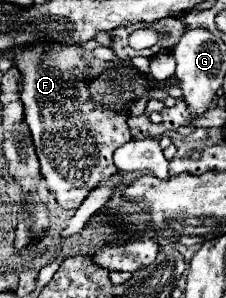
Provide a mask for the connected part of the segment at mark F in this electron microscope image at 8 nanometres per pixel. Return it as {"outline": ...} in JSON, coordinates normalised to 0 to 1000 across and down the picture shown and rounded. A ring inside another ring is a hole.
{"outline":[[[230,148],[230,154],[150,154],[115,161],[115,174],[71,181],[71,221],[97,242],[97,342],[106,342],[106,396],[133,430],[159,523],[177,537],[177,577],[212,617],[212,638],[239,651],[274,698],[345,698],[363,671],[416,638],[451,604],[487,597],[513,577],[496,544],[496,517],[522,490],[575,470],[566,443],[566,389],[504,383],[478,362],[451,362],[389,336],[389,262],[372,255],[381,215],[363,201],[363,174],[345,154]]]}

